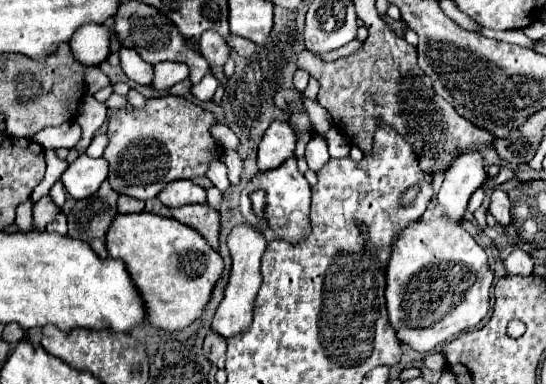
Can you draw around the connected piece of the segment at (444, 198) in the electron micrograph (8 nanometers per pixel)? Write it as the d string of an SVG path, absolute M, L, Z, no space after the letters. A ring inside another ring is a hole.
M466 152L448 168L442 188L436 194L436 202L450 222L462 222L468 198L484 184L484 180L486 170L480 152Z

